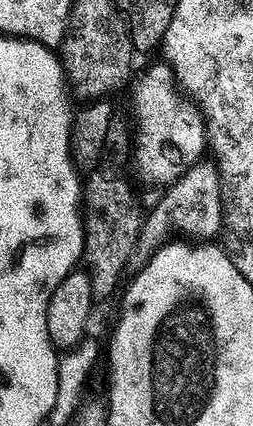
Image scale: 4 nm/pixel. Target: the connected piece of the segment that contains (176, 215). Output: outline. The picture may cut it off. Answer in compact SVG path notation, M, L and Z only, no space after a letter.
M200 160L191 166L176 181L162 191L159 203L148 213L143 220L143 228L139 232L138 249L155 252L159 250L172 236L182 236L187 240L215 240L220 237L223 228L223 215L225 213L225 198L221 193L219 184L219 171L216 170L214 161Z

